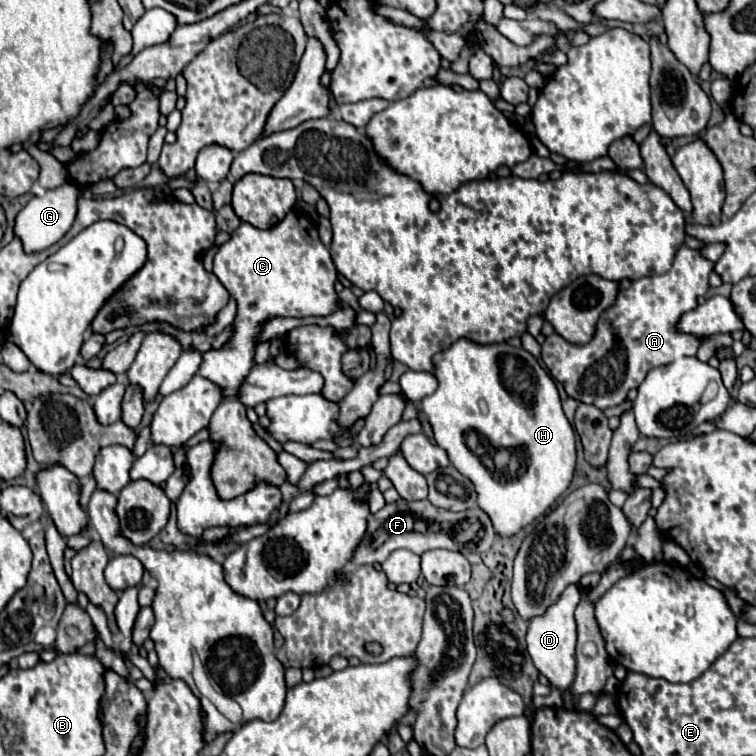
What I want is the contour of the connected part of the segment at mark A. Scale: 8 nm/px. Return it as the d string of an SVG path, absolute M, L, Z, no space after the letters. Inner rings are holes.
M681 246L675 254L669 272L649 278L639 278L629 290L621 290L615 306L605 310L597 322L597 332L593 340L585 346L575 346L565 342L559 334L551 334L543 342L543 362L551 376L563 384L565 392L577 402L593 404L599 410L617 406L625 400L631 388L639 388L649 370L671 364L683 356L695 356L701 338L679 334L673 324L687 310L697 306L697 298L709 290L709 274L715 262L707 260L701 252ZM611 320L631 320L631 326L621 328ZM615 348L615 372L587 372L595 362L601 362Z

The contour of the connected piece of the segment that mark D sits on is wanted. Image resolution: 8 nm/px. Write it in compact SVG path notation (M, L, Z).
M569 584L559 600L551 604L545 614L529 620L527 628L527 652L535 664L535 668L549 678L551 686L559 690L567 690L575 676L575 642L577 642L577 624L575 624L575 608L581 600L581 590L577 584Z

